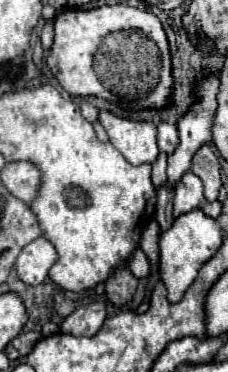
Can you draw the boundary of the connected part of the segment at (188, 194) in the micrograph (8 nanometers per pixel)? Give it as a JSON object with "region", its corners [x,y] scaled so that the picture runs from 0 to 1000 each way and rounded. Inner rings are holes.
{"region":[[[838,457],[803,468],[803,478],[785,484],[785,495],[768,500],[768,559],[759,559],[759,581],[785,581],[803,570],[855,565],[890,548],[890,495],[882,478],[864,468],[846,468]]]}

